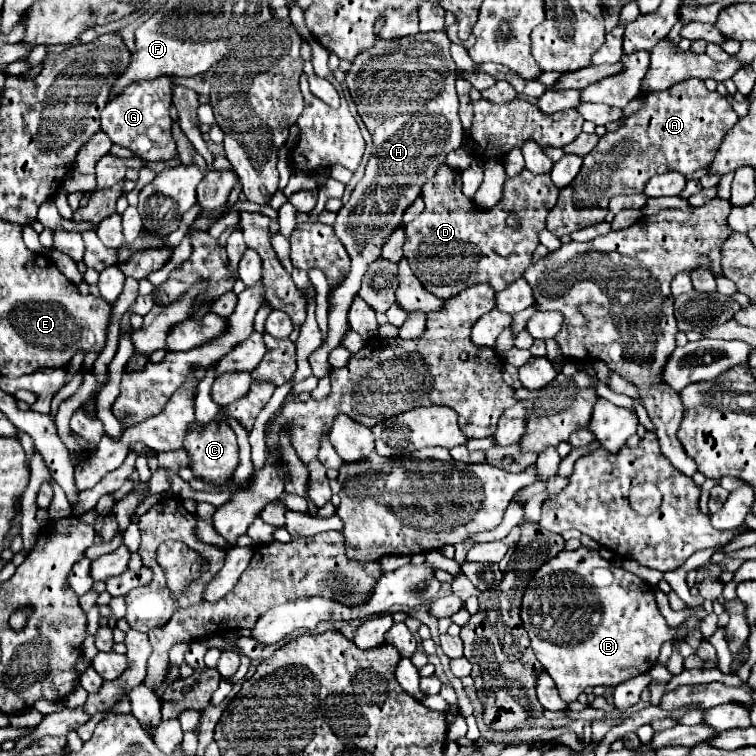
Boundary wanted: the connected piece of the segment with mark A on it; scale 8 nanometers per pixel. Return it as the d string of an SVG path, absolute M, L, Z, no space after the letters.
M687 79L675 83L667 91L647 95L647 103L613 133L599 137L597 147L583 157L583 167L571 183L559 193L553 213L547 217L547 229L557 237L569 235L587 225L599 223L607 215L609 199L615 195L641 193L647 181L665 171L679 171L689 175L701 167L711 165L715 151L725 133L737 121L731 103L717 91L709 91L703 81Z

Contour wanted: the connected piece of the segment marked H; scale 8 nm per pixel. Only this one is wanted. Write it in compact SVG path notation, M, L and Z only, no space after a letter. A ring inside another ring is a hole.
M445 31L377 41L373 49L355 57L355 63L347 73L349 93L357 105L359 117L373 135L375 147L367 163L365 177L357 183L351 199L337 213L337 221L333 225L351 257L351 271L331 293L327 337L321 347L309 355L315 377L325 377L331 371L327 361L329 351L341 345L341 339L349 329L347 311L361 287L363 273L381 255L385 235L393 227L401 225L403 211L417 199L423 183L435 175L441 163L445 163L447 153L459 149L463 143L463 129L457 113L459 99L455 93L457 69L449 47L451 41ZM381 79L389 79L389 83L379 83Z

